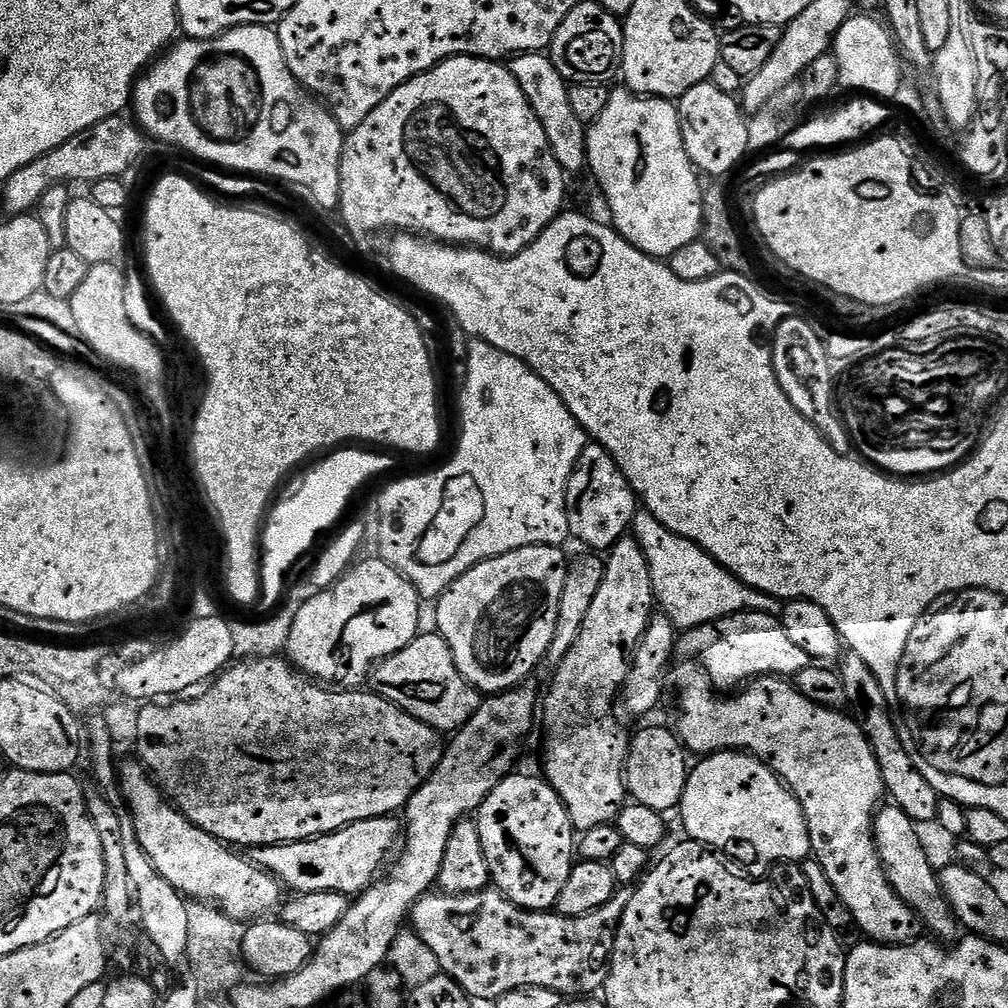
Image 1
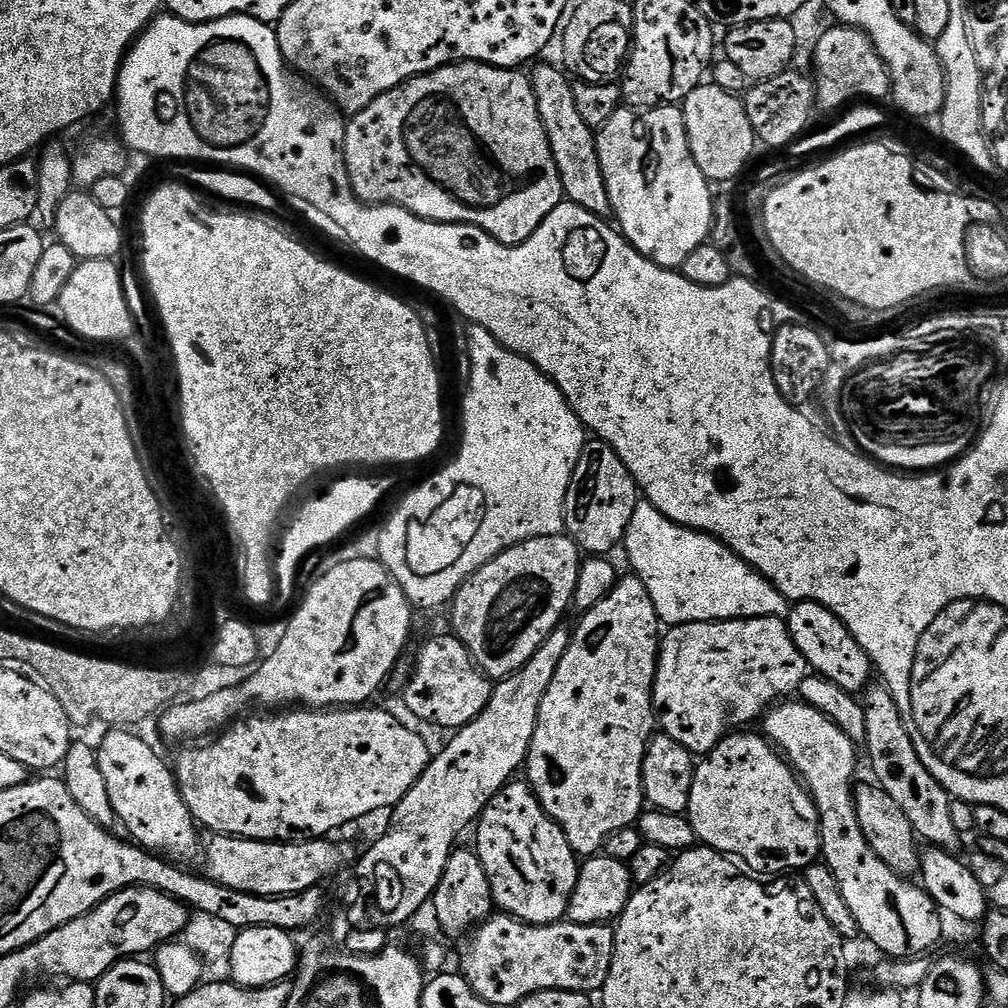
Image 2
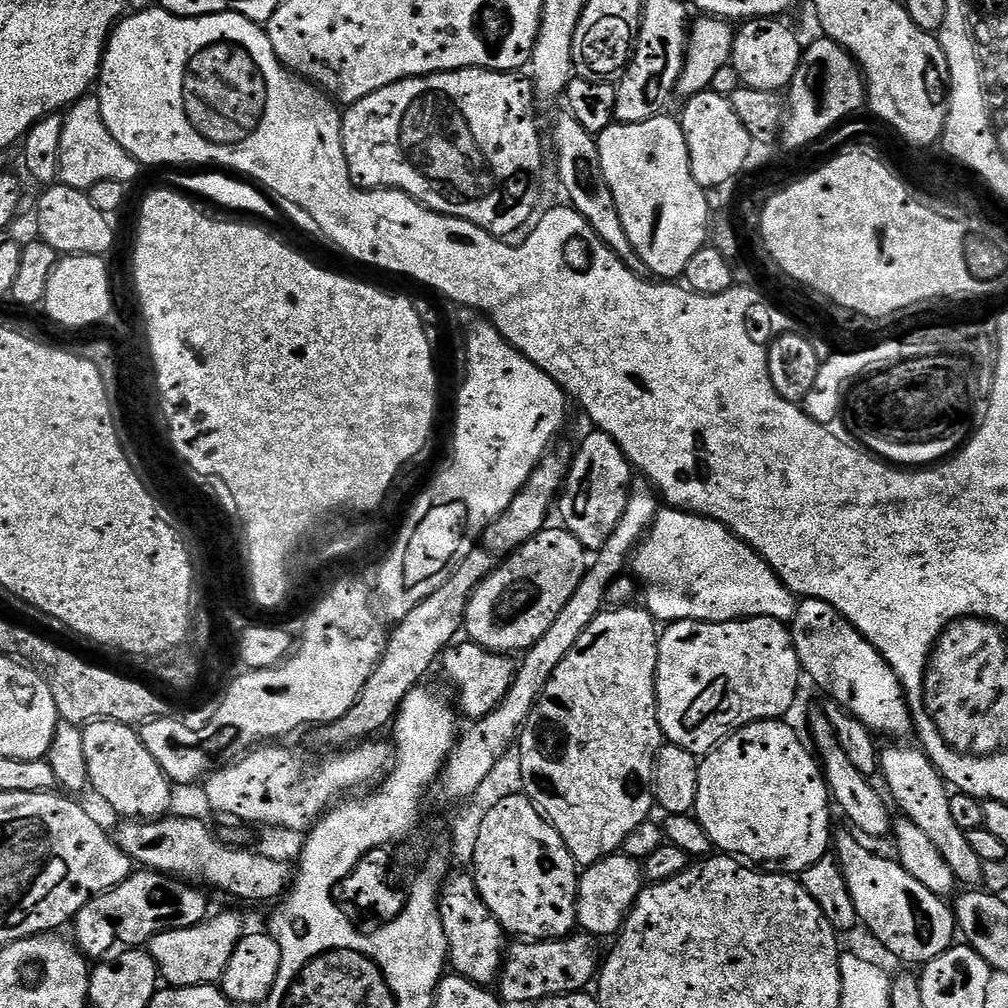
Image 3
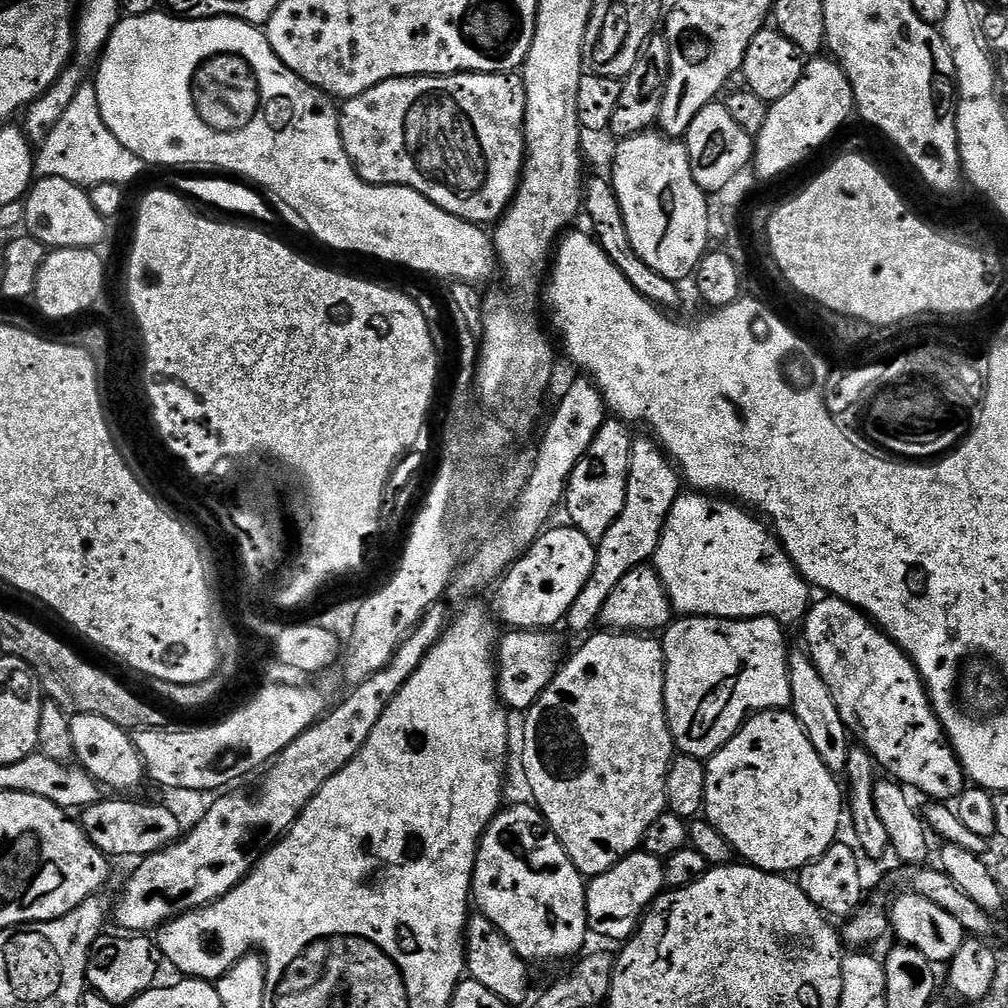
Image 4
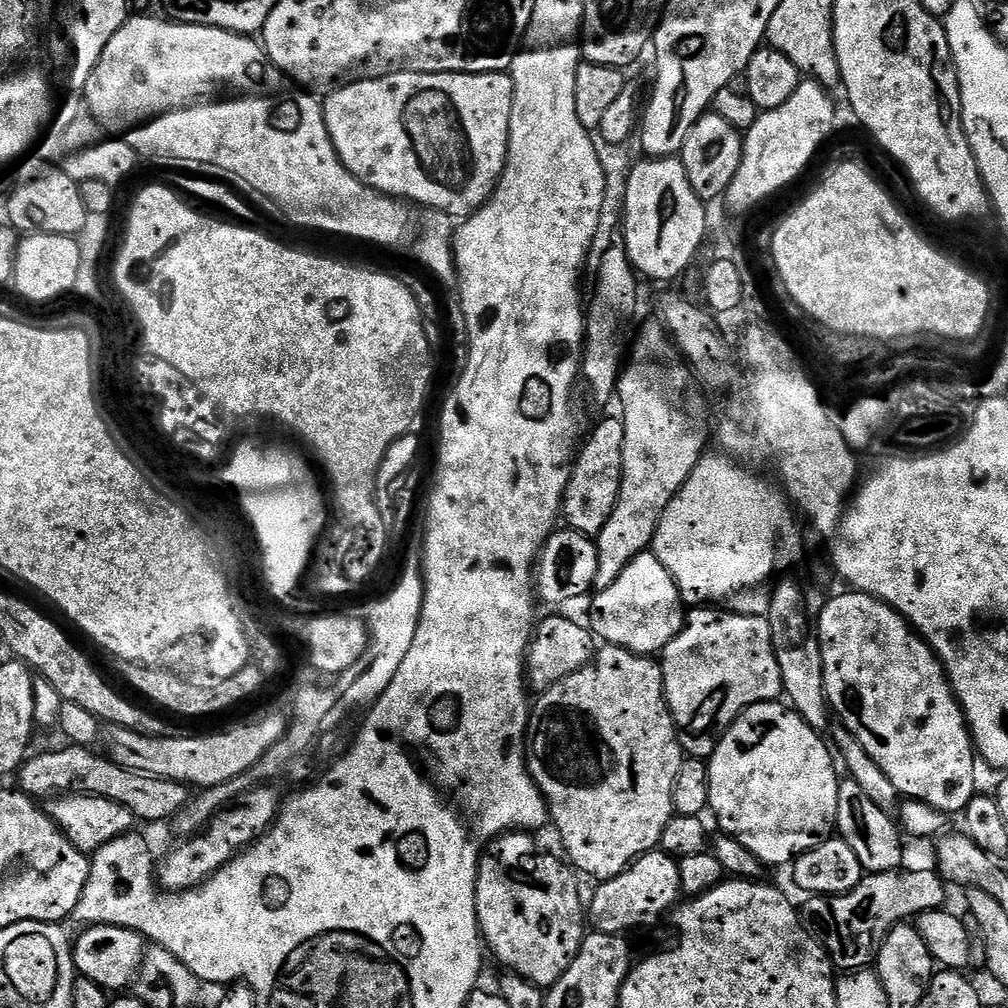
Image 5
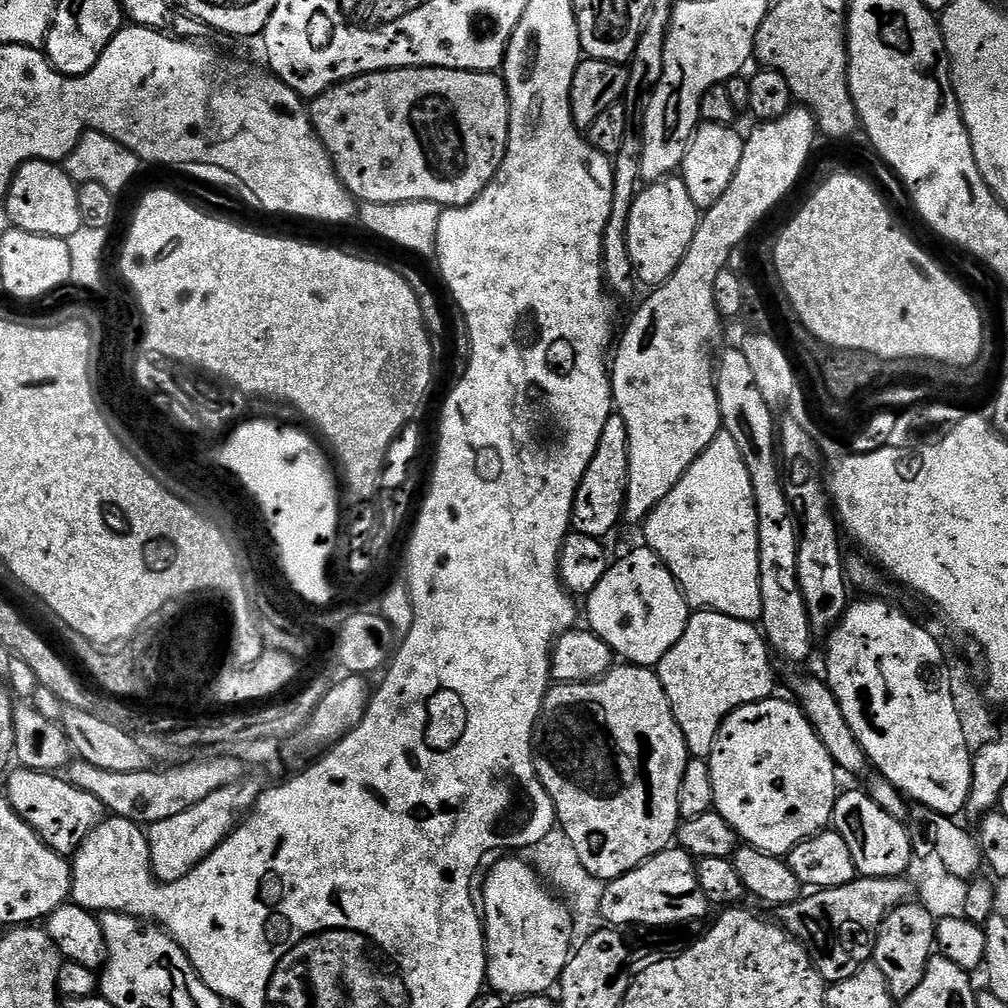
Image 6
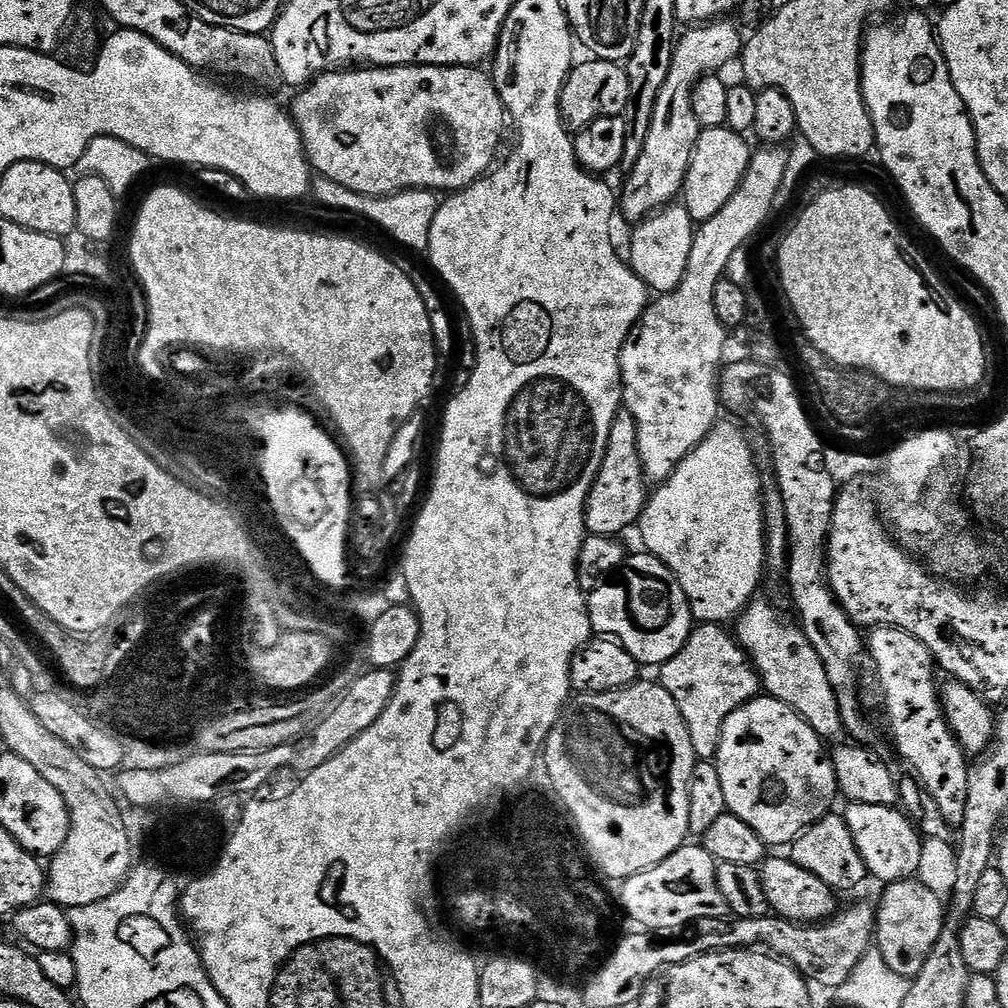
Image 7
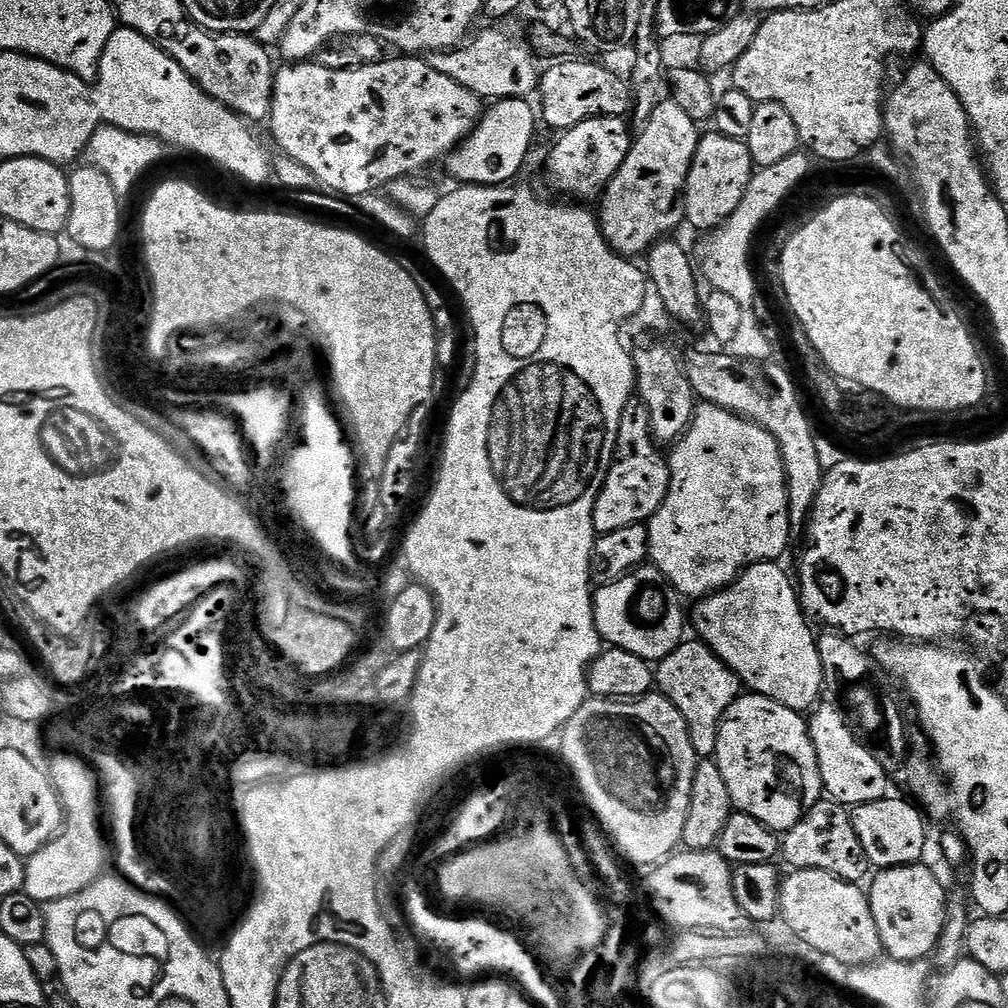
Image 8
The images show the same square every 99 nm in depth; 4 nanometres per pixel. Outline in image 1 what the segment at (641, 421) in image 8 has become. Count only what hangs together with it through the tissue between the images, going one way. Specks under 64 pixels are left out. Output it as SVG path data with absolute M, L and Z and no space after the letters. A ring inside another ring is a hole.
M595 442L584 447L574 466L566 490L566 506L569 533L575 539L577 536L588 550L610 550L619 540L625 539L638 511L636 492L628 485L610 453Z

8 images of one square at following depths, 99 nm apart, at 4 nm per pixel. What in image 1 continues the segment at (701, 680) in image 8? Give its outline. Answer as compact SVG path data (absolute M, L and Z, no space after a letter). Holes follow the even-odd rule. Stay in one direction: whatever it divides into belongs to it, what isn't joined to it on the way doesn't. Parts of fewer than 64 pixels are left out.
M742 612L736 619L687 629L679 637L678 648L681 653L696 652L701 666L708 671L707 679L720 690L736 690L762 676L794 678L810 667L809 656L790 638L783 623L763 612Z

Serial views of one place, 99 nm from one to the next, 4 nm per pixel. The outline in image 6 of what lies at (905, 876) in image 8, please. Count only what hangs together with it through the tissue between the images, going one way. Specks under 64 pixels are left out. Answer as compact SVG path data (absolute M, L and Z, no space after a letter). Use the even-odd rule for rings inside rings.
M920 902L900 904L884 919L876 939L874 963L886 978L888 988L897 1001L914 994L918 982L926 974L928 959L934 954L936 926L938 921Z

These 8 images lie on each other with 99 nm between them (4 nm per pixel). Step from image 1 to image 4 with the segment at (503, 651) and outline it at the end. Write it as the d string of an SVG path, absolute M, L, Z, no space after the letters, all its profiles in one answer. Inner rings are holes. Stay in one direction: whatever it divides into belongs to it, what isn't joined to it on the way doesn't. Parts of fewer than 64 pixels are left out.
M571 526L549 527L499 581L496 597L490 603L495 619L512 630L555 629L555 624L559 620L561 623L570 606L574 606L574 598L582 594L590 574L594 574L595 561L596 544L582 530Z

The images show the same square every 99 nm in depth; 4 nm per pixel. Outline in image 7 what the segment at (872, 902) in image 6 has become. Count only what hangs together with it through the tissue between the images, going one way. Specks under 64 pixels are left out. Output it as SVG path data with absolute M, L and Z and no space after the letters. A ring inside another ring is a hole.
M852 904L848 909L837 911L827 920L815 924L798 924L769 914L758 919L735 919L728 930L708 930L698 939L688 942L690 957L704 955L725 948L765 946L773 955L786 959L811 983L835 990L850 978L854 966L874 944L876 908L868 904Z

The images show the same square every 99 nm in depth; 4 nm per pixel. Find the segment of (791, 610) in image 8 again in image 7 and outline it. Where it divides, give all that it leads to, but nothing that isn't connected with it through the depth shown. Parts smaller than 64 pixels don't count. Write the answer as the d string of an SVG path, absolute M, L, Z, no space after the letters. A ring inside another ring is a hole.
M753 599L740 613L734 624L734 635L748 653L763 691L793 708L820 735L821 741L834 739L846 726L838 710L834 686L830 686L830 678L826 678L826 666L822 666L822 658L818 658L818 650L810 646L799 623L787 624L783 614L770 601L760 599Z

